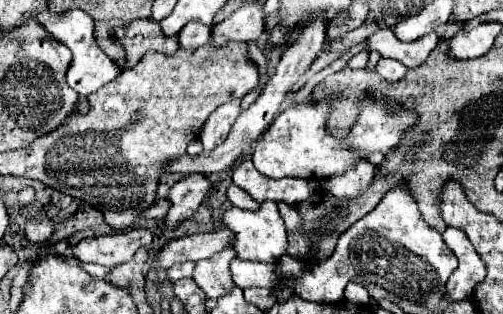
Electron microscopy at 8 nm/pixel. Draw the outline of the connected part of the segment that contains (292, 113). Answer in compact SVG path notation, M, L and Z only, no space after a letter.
M331 93L327 99L317 101L315 105L299 103L281 111L275 121L269 125L265 135L257 141L253 151L253 165L267 177L303 177L303 179L327 179L331 175L345 173L349 167L355 167L359 161L367 159L371 153L383 153L397 149L401 145L403 133L411 131L417 125L417 111L405 107L403 103L391 103L389 99L375 99L371 93L365 93L359 101L359 115L345 137L333 137L327 125L327 117L333 111L335 103L341 99L341 93Z

